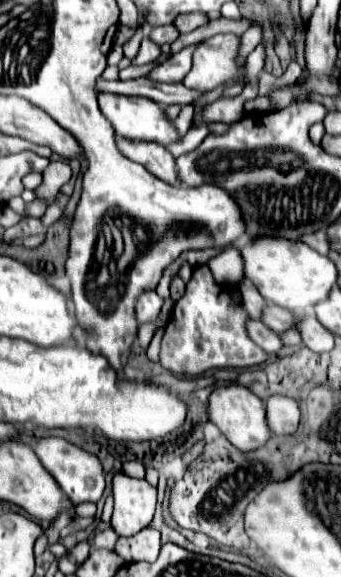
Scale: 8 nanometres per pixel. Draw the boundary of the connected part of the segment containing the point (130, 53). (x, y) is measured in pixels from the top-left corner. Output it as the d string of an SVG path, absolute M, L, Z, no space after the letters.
M134 33L134 37L124 45L124 55L128 57L128 59L134 59L136 57L136 53L138 53L138 49L140 49L140 41L142 41L142 37L144 37L144 33Z

